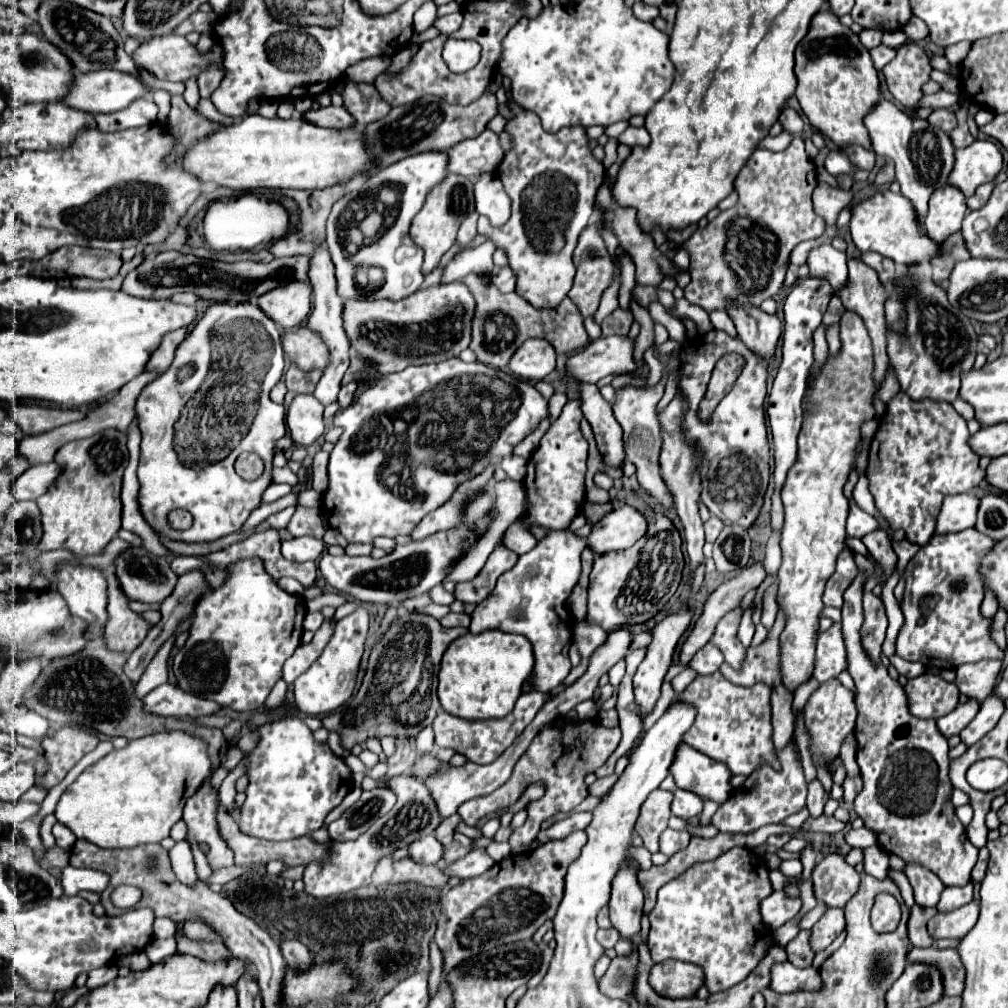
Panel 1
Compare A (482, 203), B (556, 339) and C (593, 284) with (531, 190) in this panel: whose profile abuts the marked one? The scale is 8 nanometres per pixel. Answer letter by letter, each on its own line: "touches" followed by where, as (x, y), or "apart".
A: touches (510, 204)
B: touches (535, 307)
C: touches (572, 256)

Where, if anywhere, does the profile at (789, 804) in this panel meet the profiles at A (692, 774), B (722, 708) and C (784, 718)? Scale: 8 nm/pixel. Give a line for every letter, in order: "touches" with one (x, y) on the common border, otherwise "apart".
A: touches (729, 797)
B: touches (766, 763)
C: touches (783, 746)

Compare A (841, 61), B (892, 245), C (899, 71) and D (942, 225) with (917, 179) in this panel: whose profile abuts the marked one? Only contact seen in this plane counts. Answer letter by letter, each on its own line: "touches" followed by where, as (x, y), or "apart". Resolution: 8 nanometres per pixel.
A: touches (865, 125)
B: touches (912, 206)
C: touches (904, 108)
D: touches (929, 200)

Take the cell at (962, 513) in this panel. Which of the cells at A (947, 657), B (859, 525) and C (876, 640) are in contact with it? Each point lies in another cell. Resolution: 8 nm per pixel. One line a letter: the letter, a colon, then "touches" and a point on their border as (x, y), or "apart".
A: touches (954, 532)
B: apart
C: apart

